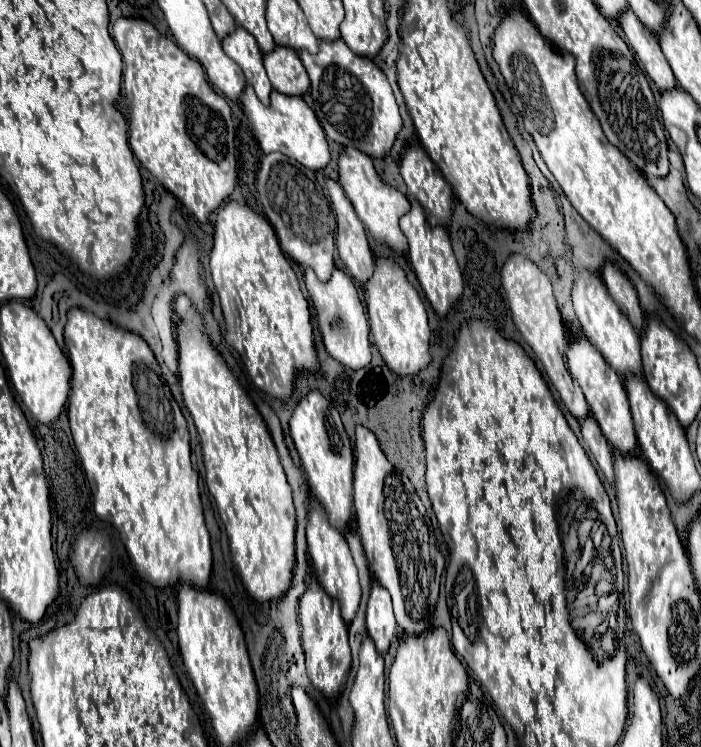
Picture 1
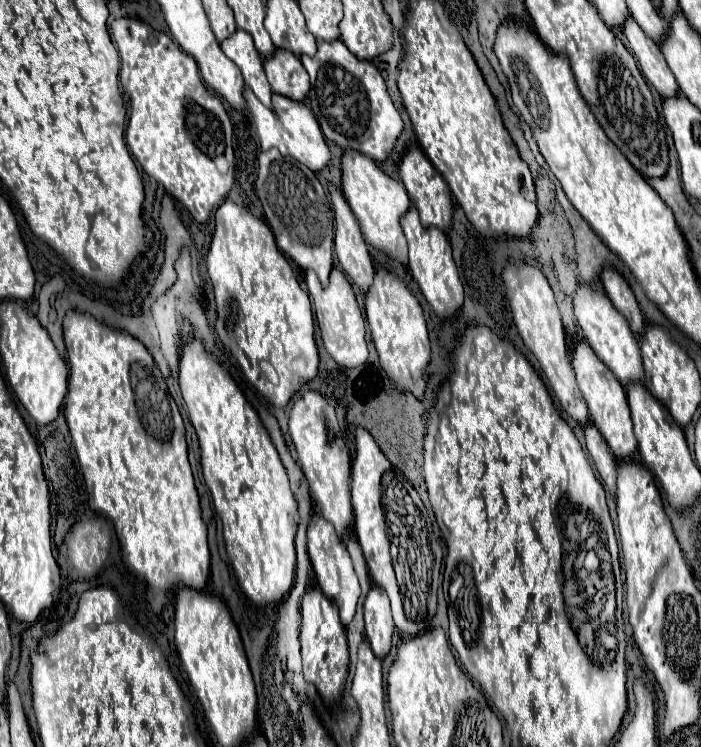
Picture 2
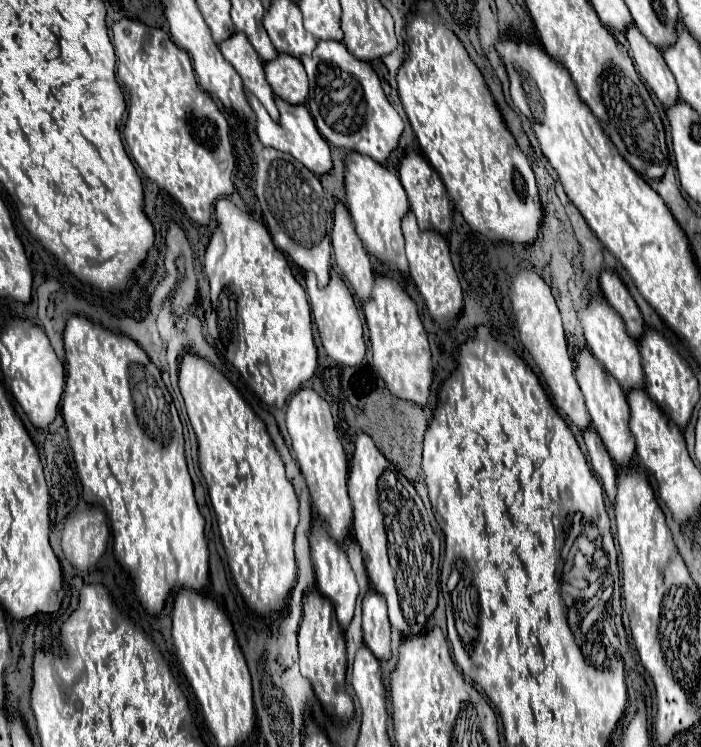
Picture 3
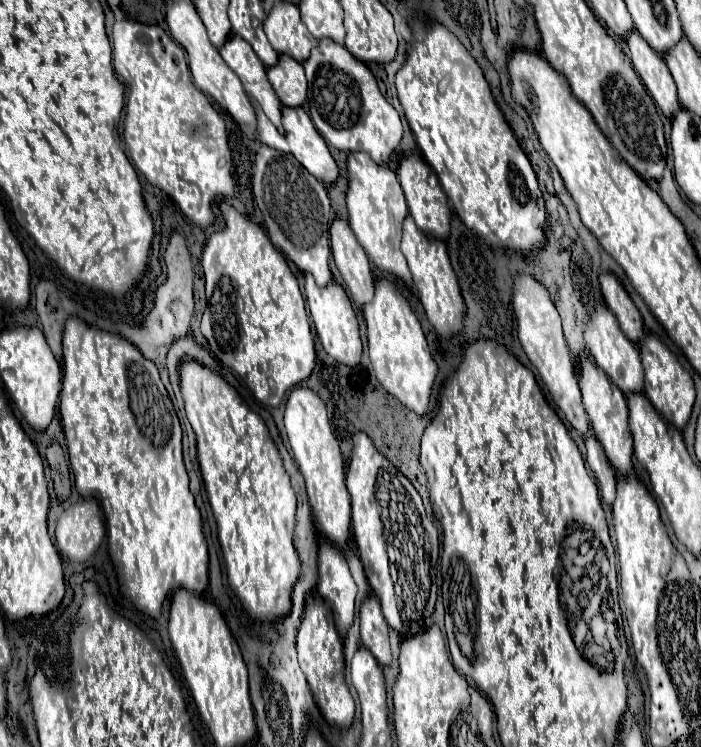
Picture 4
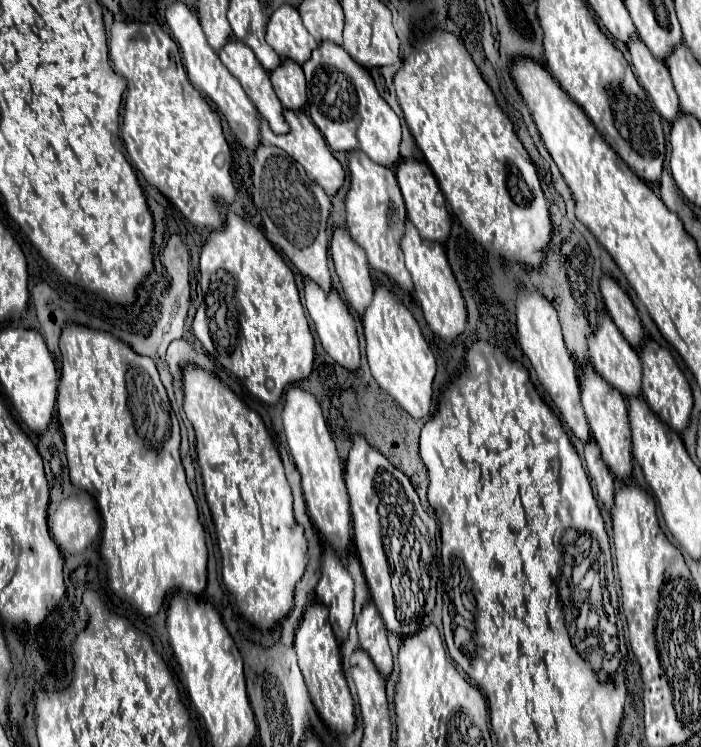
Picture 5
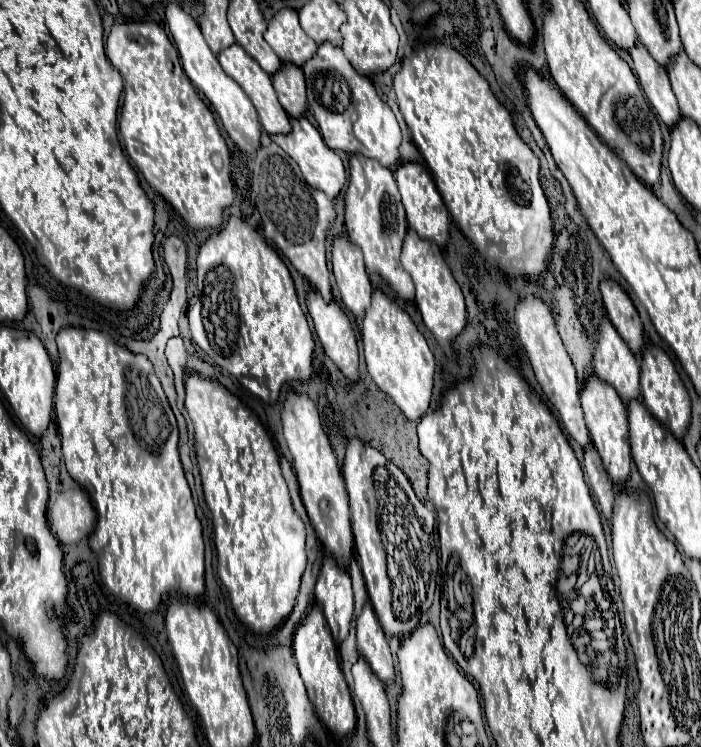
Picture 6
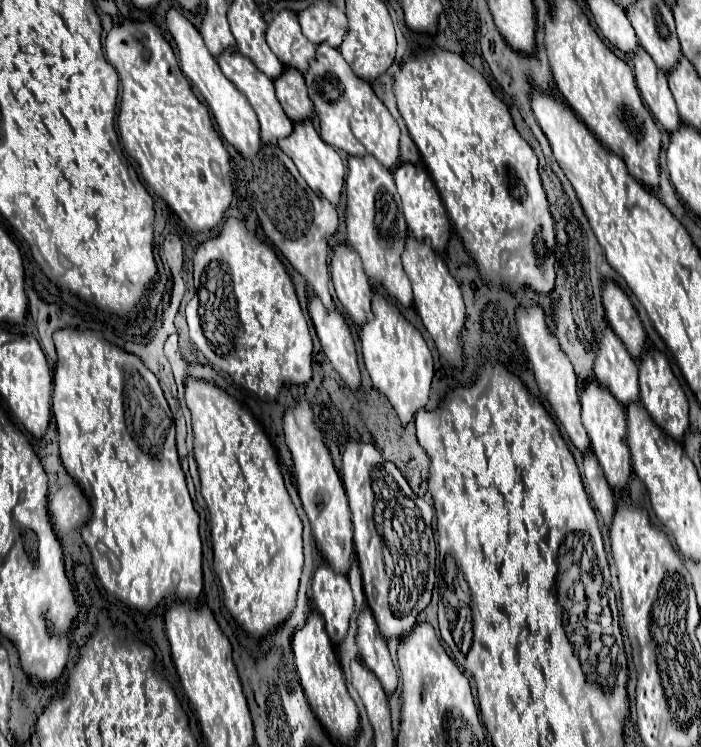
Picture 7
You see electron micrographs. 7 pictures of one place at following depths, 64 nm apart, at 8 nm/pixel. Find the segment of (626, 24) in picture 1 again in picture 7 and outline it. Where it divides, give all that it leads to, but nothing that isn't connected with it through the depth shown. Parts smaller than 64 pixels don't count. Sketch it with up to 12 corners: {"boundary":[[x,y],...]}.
{"boundary":[[638,48],[634,78],[642,102],[668,132],[680,128],[666,72]]}

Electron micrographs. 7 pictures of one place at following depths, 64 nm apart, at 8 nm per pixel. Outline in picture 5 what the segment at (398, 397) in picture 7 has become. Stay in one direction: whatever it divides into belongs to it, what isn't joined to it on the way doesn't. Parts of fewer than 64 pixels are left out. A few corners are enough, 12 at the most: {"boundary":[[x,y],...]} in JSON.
{"boundary":[[386,286],[362,316],[378,386],[428,416],[436,360]]}

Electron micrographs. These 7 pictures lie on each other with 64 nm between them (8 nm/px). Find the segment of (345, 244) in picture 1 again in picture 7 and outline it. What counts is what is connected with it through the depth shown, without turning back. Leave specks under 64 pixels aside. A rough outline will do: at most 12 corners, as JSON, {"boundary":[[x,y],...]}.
{"boundary":[[336,246],[330,276],[340,304],[362,326],[372,290],[360,256]]}

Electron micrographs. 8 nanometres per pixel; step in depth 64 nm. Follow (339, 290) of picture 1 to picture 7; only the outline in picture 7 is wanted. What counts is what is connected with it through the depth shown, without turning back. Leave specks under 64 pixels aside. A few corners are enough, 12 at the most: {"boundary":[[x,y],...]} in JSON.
{"boundary":[[338,310],[308,312],[326,358],[350,390],[360,386],[354,340]]}

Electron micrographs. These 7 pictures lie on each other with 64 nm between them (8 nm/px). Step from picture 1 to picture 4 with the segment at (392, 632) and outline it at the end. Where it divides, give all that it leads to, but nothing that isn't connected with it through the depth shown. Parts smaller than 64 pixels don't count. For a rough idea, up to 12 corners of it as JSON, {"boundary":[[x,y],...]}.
{"boundary":[[370,594],[360,608],[360,640],[390,666],[388,624]]}

